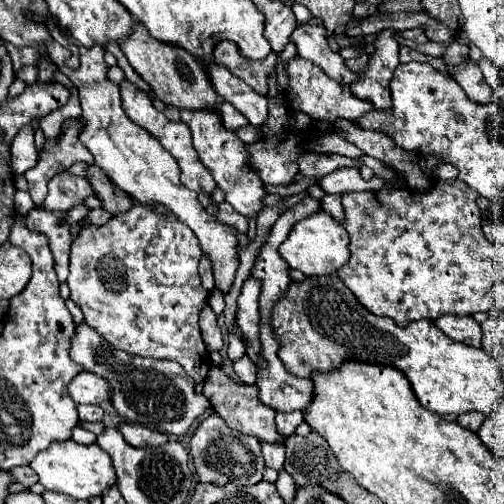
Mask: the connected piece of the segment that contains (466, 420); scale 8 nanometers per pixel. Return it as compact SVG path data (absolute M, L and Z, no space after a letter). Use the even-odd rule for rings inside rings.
M465 412L461 416L457 416L457 422L463 426L463 428L469 428L473 432L479 430L481 422L485 420L485 416L481 416L481 412Z

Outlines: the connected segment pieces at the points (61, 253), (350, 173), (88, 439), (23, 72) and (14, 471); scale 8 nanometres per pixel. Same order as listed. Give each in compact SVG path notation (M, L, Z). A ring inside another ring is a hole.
M31 210L27 216L27 228L37 230L49 238L49 248L55 258L55 272L59 282L65 282L69 272L69 248L71 248L71 226L67 224L67 212Z
M347 167L339 168L327 176L321 178L319 186L327 192L327 194L345 194L351 190L381 190L387 186L383 180L373 176L369 182L361 178L359 168Z
M79 424L73 428L73 436L71 436L77 444L93 444L95 442L95 434L87 432L85 428L81 428Z
M23 66L19 72L15 72L15 78L21 78L27 84L33 84L37 80L39 70L35 66Z
M17 466L17 468L11 468L9 474L13 476L13 480L15 480L17 484L23 484L25 488L29 488L31 484L37 482L37 474L33 472L31 466Z

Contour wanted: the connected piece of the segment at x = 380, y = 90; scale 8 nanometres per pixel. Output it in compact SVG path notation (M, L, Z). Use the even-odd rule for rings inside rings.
M383 30L375 38L375 52L369 56L367 68L359 74L359 78L351 84L351 92L359 98L371 100L375 108L389 108L389 80L399 64L399 44L393 38L395 30Z

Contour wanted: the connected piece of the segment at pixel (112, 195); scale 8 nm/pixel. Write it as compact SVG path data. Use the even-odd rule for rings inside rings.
M95 164L89 166L87 178L89 178L89 182L93 184L95 192L99 194L99 198L103 200L103 208L105 208L107 212L119 214L119 212L127 212L127 210L131 208L133 202L129 200L129 196L127 196L125 192L117 190L117 188L107 180L107 176L105 176L105 172L103 172L101 168L97 168Z

